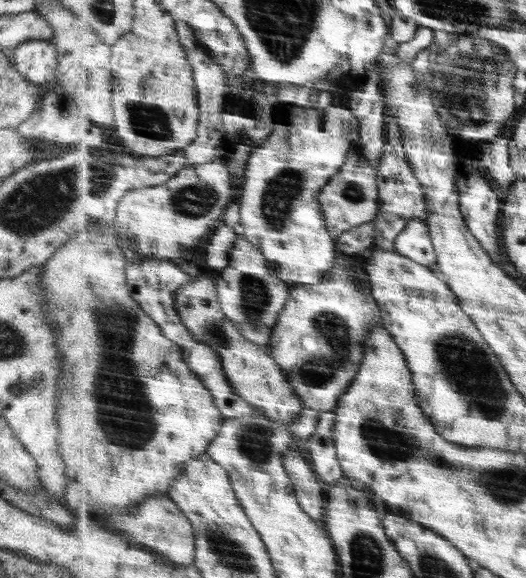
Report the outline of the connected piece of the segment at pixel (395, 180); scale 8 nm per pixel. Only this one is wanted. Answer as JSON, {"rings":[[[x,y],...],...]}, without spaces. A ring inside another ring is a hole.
{"rings":[[[387,117],[387,146],[380,164],[379,180],[380,197],[382,203],[380,214],[377,216],[374,225],[375,245],[378,248],[397,252],[397,239],[409,227],[410,220],[424,219],[428,224],[428,195],[420,183],[420,179],[414,173],[414,167],[410,163],[410,157],[404,147],[402,127],[394,117]]]}

